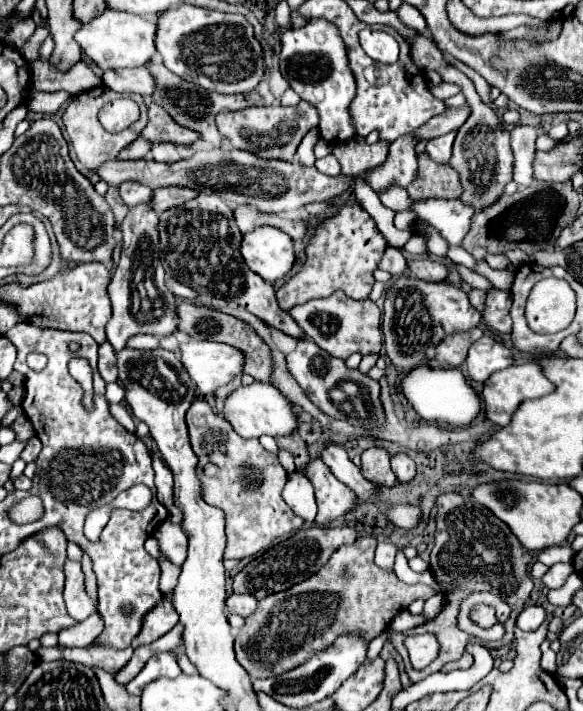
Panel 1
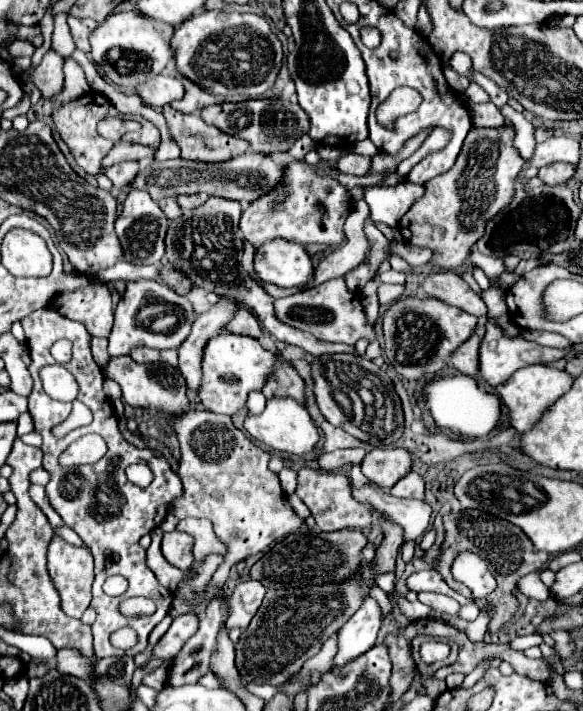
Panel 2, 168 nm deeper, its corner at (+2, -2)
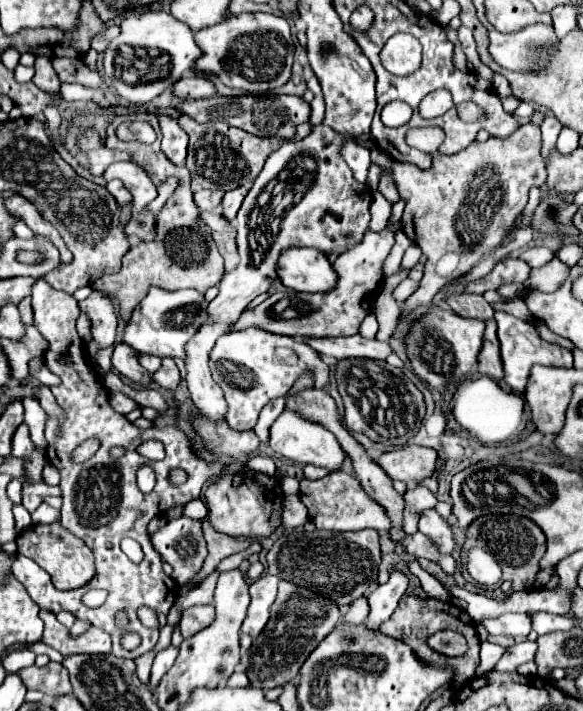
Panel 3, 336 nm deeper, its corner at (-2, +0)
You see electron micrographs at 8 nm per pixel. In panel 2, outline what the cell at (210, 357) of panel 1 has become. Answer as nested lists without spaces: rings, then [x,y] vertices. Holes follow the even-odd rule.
[[[220,333],[206,343],[202,355],[202,387],[198,397],[202,405],[214,413],[232,415],[246,403],[246,395],[252,389],[262,389],[266,377],[272,373],[276,363],[276,351],[264,349],[256,339]]]

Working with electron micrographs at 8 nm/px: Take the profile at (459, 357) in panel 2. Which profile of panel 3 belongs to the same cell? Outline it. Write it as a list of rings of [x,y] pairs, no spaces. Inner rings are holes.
[[[490,319],[486,321],[486,333],[484,333],[484,347],[478,357],[478,373],[488,375],[494,381],[504,379],[504,369],[502,369],[502,357],[500,357],[500,345],[496,337],[496,321]]]

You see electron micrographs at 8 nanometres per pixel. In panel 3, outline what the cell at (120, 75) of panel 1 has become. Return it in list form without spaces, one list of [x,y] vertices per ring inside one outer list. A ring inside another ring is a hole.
[[[184,75],[174,87],[174,95],[180,99],[206,99],[216,95],[216,87],[204,75]]]

